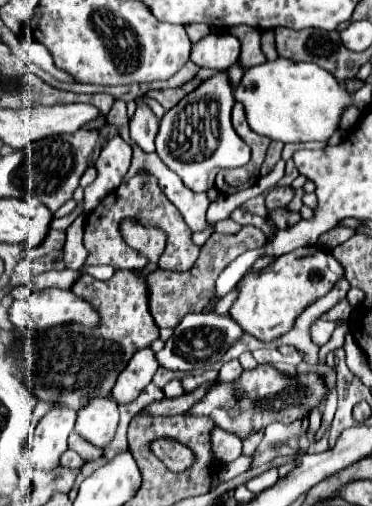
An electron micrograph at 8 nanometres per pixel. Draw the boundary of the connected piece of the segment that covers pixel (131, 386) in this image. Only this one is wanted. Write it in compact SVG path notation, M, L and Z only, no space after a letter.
M139 349L129 361L129 365L117 377L111 397L115 397L117 403L131 403L149 385L157 369L159 365L157 361L153 361L153 351Z

